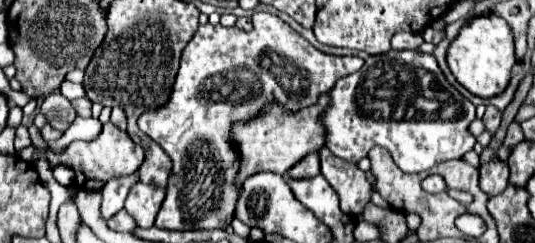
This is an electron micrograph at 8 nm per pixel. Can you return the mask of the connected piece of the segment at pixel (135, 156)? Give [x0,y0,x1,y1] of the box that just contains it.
[48,122,144,190]

